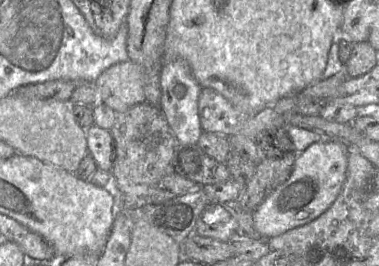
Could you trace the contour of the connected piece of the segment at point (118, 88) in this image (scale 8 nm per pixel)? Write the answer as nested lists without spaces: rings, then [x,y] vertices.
[[[131,60],[110,66],[94,83],[99,91],[99,102],[116,113],[145,102],[144,71]]]

